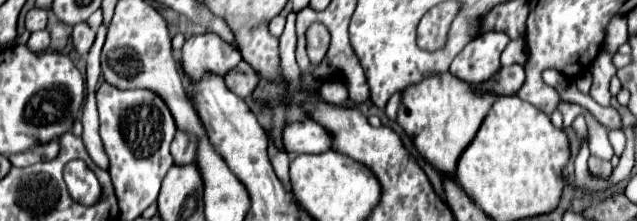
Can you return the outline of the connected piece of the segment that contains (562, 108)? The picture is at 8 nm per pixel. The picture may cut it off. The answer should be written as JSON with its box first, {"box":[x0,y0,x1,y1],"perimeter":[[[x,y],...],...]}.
{"box":[557,101,584,127],"perimeter":[[[560,101],[557,109],[559,109],[559,111],[562,113],[564,127],[570,127],[570,123],[574,121],[574,117],[576,117],[578,113],[582,113],[582,111],[584,111],[580,105],[566,103],[564,101]]]}

